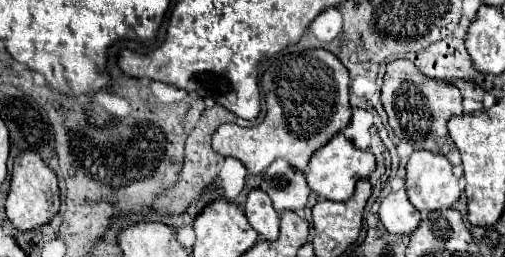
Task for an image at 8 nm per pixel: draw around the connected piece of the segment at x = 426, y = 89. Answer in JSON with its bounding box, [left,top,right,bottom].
[380,59,462,165]

